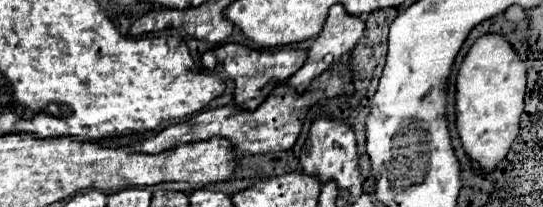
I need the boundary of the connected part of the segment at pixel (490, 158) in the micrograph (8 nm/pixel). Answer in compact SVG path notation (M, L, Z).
M485 35L469 49L459 75L455 95L455 127L461 145L483 173L491 173L507 157L521 123L527 69L503 35Z

